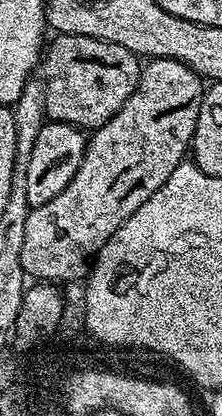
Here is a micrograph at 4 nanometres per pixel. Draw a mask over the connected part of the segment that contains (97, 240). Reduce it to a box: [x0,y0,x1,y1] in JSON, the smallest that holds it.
[20,58,203,282]

